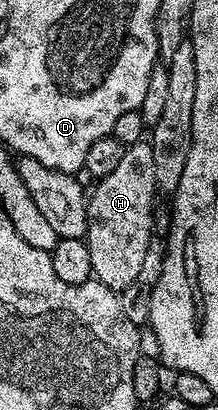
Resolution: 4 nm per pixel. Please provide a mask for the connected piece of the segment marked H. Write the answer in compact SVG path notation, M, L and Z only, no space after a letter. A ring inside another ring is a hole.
M149 141L126 147L124 160L108 176L97 179L95 186L98 187L89 191L86 203L88 224L84 239L88 252L92 252L93 277L110 290L123 292L141 276L150 250L150 233L156 229L154 194L158 185Z

